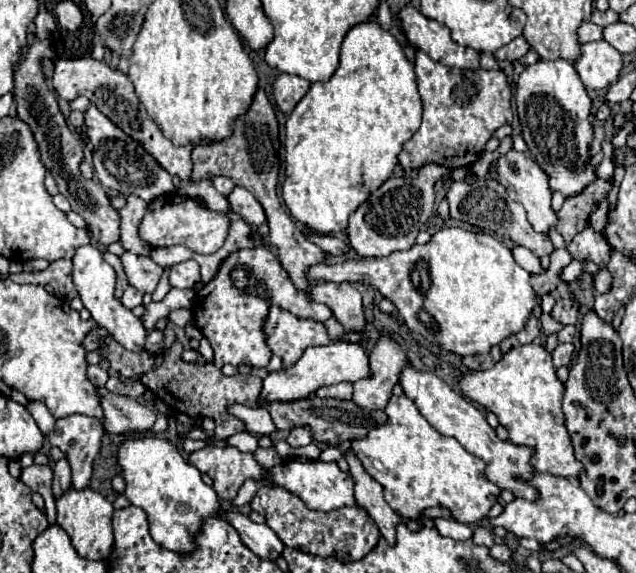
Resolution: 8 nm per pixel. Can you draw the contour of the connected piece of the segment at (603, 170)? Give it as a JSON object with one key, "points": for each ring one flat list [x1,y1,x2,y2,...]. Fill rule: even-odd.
{"points":[[610,143,604,145,604,159,602,163,596,167,596,175,600,179,612,179,614,177,614,163,612,163,612,153,614,153,614,147]]}

